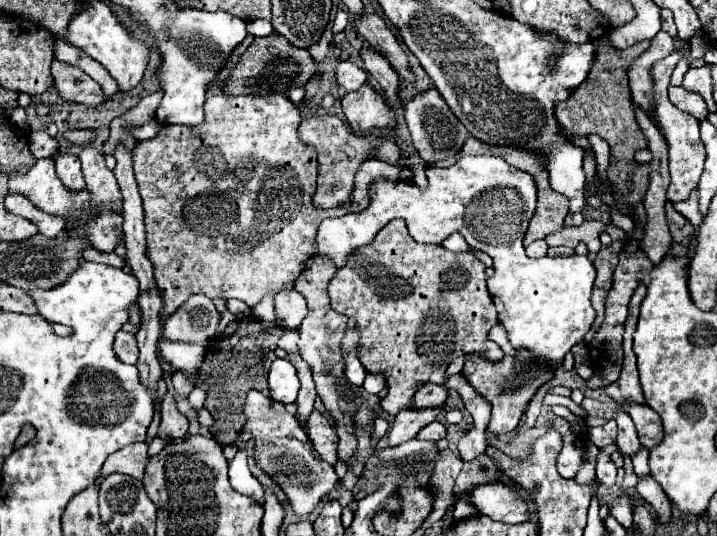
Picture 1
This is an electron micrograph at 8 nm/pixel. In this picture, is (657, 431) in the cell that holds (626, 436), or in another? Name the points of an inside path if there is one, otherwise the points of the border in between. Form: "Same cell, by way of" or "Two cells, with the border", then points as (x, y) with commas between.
Two cells, with the border (622, 410), (625, 410), (631, 416), (631, 419), (635, 424), (638, 433), (638, 438), (641, 442), (642, 447)

